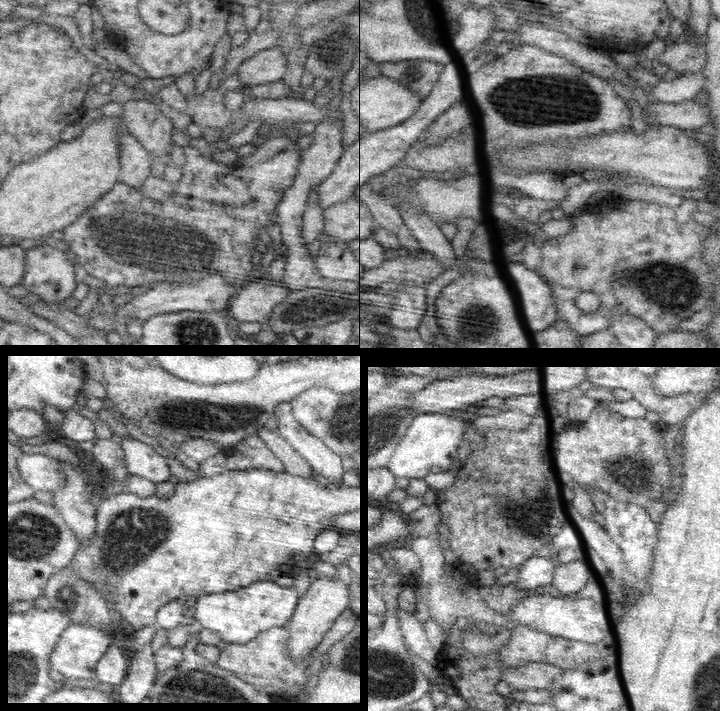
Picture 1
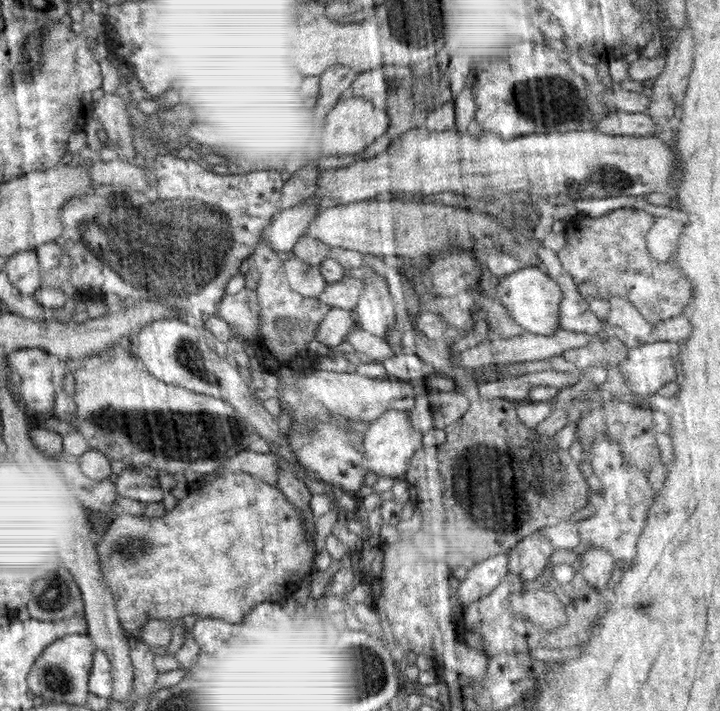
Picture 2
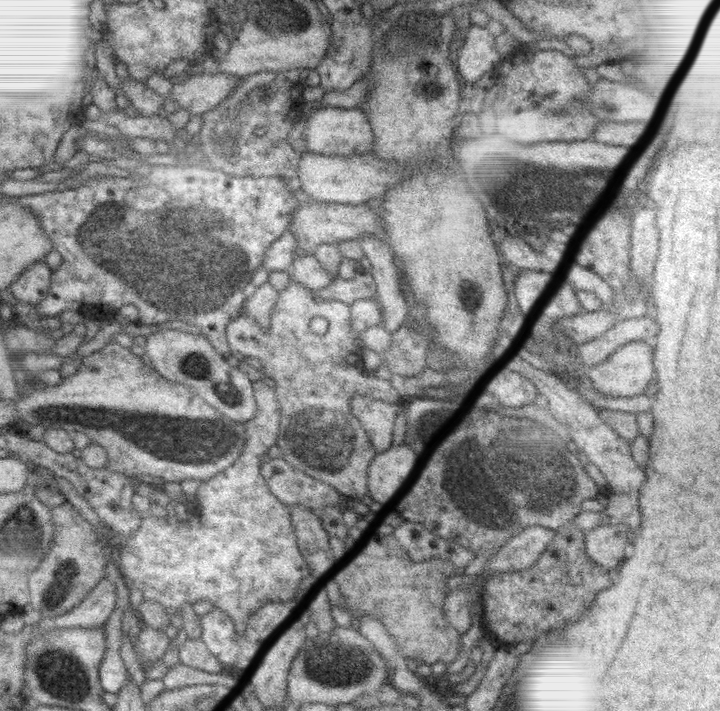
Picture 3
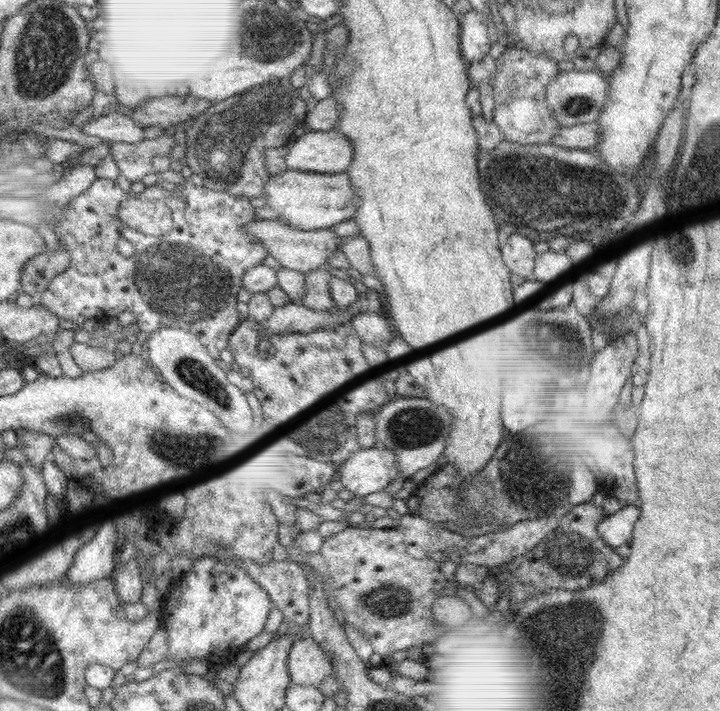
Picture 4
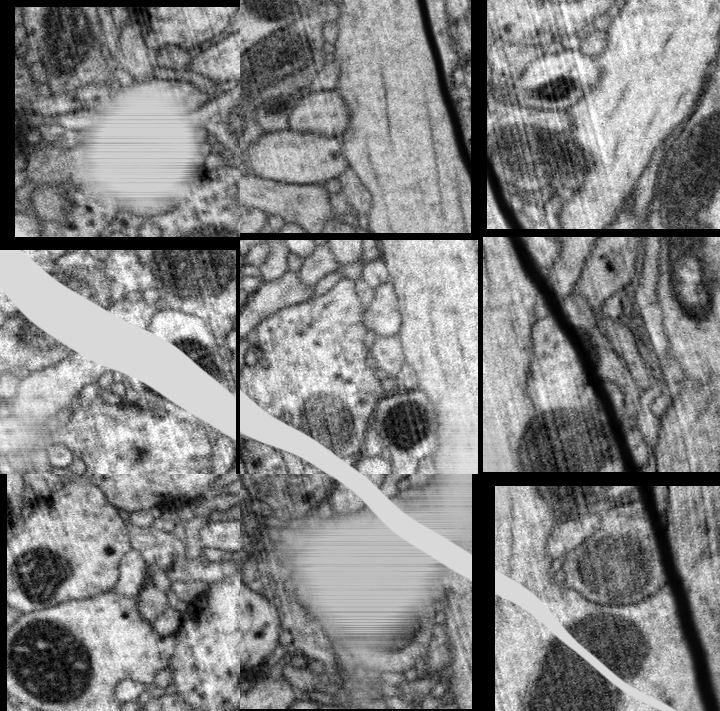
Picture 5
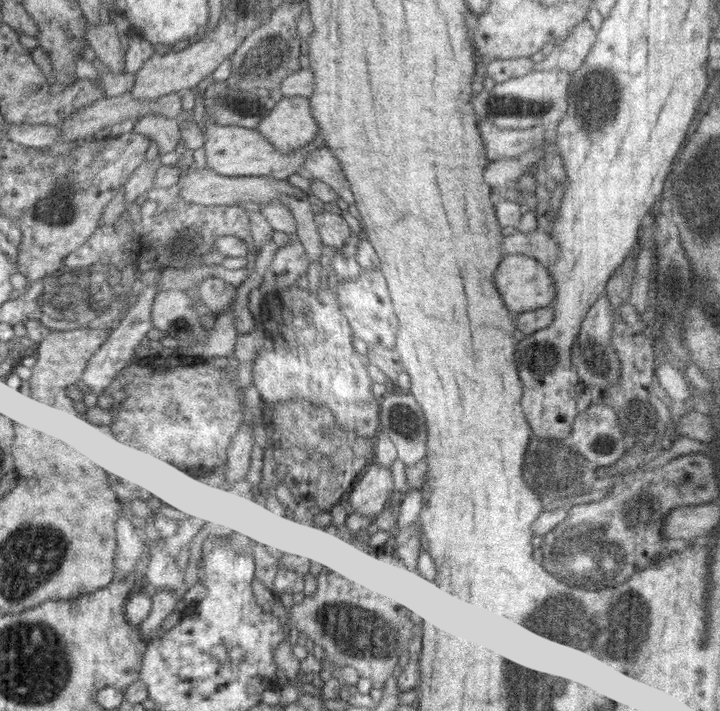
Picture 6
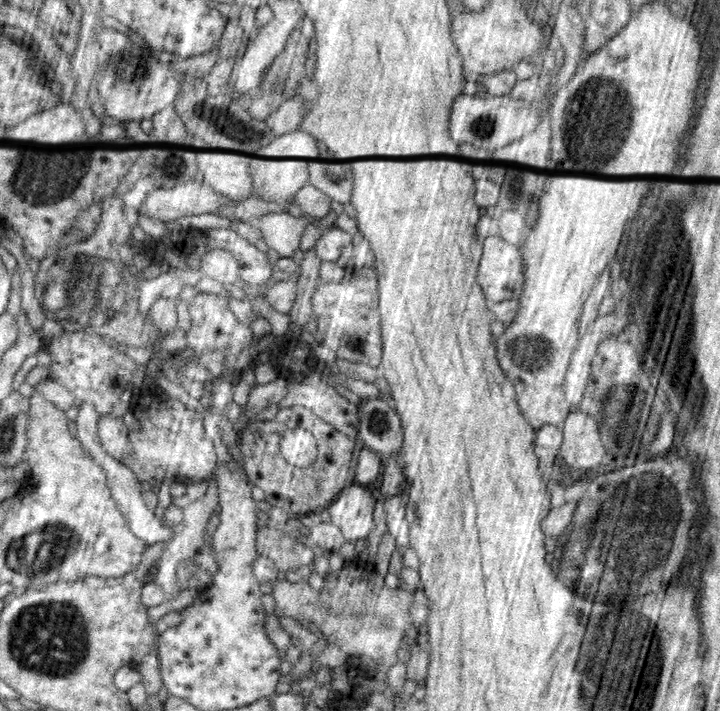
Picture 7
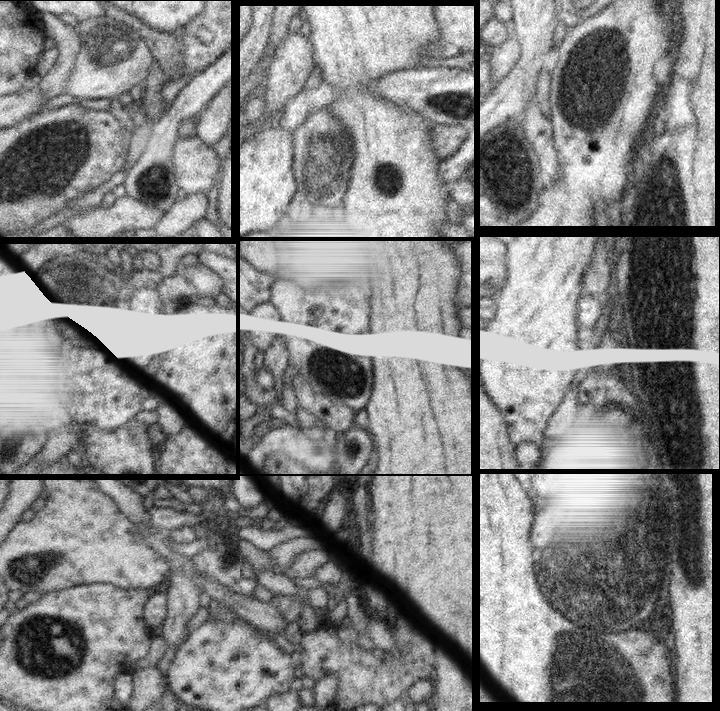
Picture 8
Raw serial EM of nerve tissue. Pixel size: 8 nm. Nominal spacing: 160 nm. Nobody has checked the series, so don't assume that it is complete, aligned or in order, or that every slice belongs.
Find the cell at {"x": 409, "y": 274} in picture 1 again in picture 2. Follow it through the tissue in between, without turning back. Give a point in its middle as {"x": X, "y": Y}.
{"x": 344, "y": 294}

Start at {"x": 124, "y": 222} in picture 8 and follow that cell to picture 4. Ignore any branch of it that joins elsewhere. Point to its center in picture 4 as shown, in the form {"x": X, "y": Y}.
{"x": 298, "y": 251}

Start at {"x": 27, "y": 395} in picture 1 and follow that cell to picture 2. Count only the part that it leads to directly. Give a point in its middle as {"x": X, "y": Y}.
{"x": 40, "y": 378}

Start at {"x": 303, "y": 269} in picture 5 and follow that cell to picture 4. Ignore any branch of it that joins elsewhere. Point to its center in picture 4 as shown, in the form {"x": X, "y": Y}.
{"x": 317, "y": 299}

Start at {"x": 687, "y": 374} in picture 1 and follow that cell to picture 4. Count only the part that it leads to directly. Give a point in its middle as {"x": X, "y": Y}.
{"x": 608, "y": 372}

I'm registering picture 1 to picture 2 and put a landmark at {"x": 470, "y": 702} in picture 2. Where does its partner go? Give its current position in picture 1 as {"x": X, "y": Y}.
{"x": 507, "y": 710}

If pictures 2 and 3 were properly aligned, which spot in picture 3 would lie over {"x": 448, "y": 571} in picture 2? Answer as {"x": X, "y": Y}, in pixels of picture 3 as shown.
{"x": 452, "y": 568}

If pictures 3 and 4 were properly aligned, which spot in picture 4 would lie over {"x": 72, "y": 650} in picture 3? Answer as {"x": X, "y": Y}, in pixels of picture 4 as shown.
{"x": 45, "y": 640}

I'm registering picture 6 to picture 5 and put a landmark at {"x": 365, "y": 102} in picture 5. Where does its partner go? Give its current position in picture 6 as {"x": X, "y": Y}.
{"x": 349, "y": 110}

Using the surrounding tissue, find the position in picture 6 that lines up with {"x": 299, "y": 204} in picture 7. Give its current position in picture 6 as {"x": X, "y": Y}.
{"x": 296, "y": 184}

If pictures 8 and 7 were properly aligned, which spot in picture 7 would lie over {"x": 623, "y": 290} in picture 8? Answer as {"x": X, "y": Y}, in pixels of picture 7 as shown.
{"x": 628, "y": 288}

